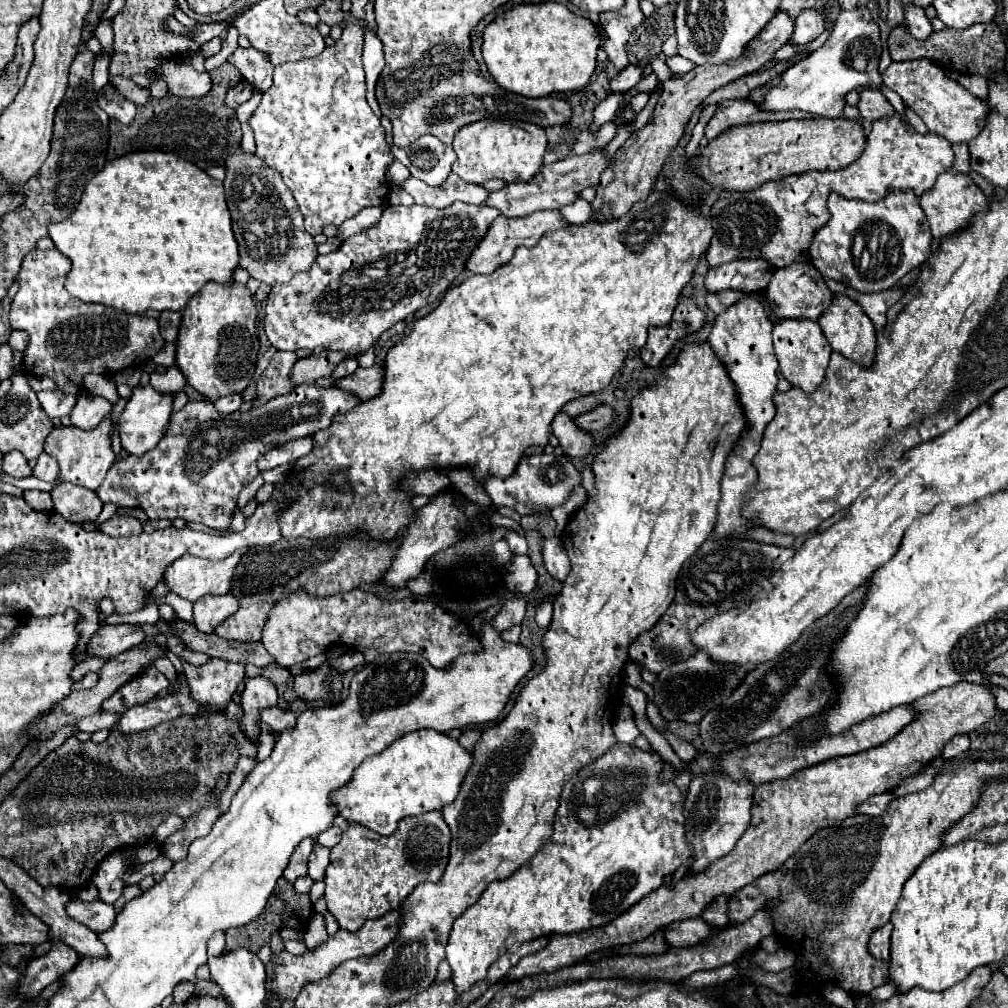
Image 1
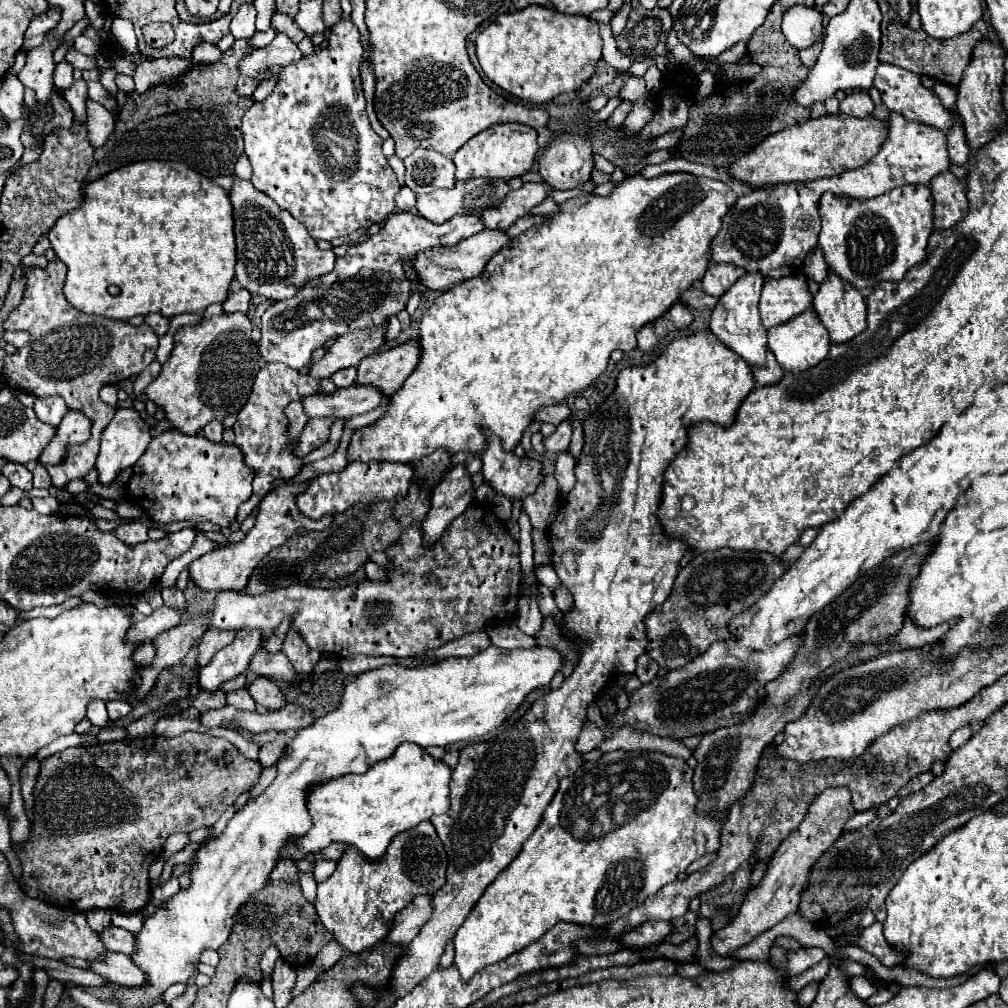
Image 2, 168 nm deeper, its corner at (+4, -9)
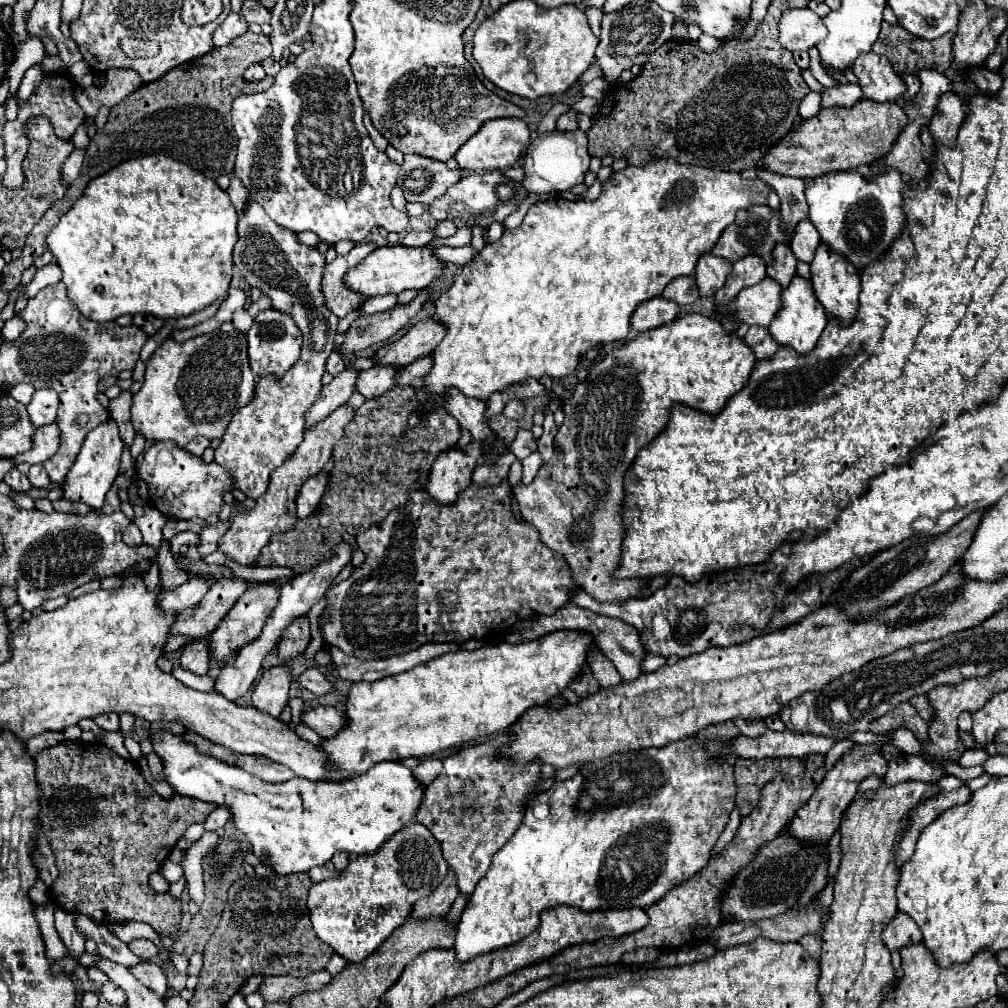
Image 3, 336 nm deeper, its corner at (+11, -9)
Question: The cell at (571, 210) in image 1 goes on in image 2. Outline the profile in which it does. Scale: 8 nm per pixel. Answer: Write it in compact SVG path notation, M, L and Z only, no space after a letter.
M521 217L521 219L517 219L505 233L509 235L509 237L515 237L515 235L519 235L521 231L527 231L529 227L533 227L535 223L543 223L543 219L547 219L547 217Z

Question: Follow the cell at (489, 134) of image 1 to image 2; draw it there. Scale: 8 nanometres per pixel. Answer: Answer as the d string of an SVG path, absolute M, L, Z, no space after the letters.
M501 123L501 125L493 125L485 131L481 131L479 135L475 135L473 139L469 139L465 143L465 147L461 147L455 157L453 163L457 167L457 179L469 179L469 177L485 177L485 179L511 179L511 177L519 177L525 171L531 169L535 157L537 157L537 131L531 129L529 125L521 125L521 123Z

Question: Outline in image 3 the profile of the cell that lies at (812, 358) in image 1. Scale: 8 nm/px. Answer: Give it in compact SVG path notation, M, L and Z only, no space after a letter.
M794 275L792 283L790 283L790 285L784 289L784 293L782 293L782 303L784 303L784 307L782 307L782 311L778 311L776 319L772 319L772 323L770 323L770 327L768 327L772 339L774 339L780 347L790 347L790 349L794 349L794 351L800 353L800 355L806 355L806 353L810 353L810 351L816 347L816 343L818 343L818 339L820 339L824 327L828 325L828 319L826 319L822 307L818 305L818 301L816 301L814 297L816 297L816 295L814 295L814 291L812 291L810 281L806 281L806 279L798 277L798 275Z

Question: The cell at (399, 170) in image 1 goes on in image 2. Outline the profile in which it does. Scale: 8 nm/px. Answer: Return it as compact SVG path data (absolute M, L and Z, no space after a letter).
M403 187L403 189L399 191L399 195L395 197L397 209L399 209L399 211L415 211L415 199L417 199L417 195L415 195L409 187Z

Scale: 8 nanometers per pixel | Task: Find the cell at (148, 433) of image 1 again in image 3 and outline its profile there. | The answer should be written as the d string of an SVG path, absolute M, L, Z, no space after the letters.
M110 417L106 423L98 425L96 429L92 429L86 435L86 441L80 449L80 455L72 467L72 471L68 473L68 479L64 483L64 497L72 499L72 501L82 501L94 509L100 509L104 505L104 497L114 481L114 477L118 475L118 467L120 467L120 457L122 451L126 449L124 439L120 437L118 425L116 421Z

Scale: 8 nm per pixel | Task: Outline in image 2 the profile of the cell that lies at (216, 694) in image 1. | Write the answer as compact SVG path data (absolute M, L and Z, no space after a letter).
M237 629L233 643L223 647L205 667L199 669L199 685L203 691L217 691L221 683L235 679L241 675L255 651L261 647L261 631L253 629Z

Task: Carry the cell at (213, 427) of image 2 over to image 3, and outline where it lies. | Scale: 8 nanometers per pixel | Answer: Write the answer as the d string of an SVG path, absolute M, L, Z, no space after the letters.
M194 437L188 445L186 445L186 449L188 451L192 451L192 455L202 455L204 453L204 449L210 445L210 439L208 437Z

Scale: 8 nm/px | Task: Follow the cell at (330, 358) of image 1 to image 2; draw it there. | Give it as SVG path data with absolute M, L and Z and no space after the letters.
M387 327L379 331L349 331L341 335L333 347L325 353L325 357L311 367L313 377L331 377L335 371L345 367L357 367L359 361L373 351L377 351L385 343Z

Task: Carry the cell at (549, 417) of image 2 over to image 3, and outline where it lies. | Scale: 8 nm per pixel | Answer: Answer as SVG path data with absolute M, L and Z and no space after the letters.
M512 399L512 401L506 403L506 407L504 407L504 415L510 417L510 419L522 419L524 413L526 413L526 407L524 407L524 403L518 401L518 399Z

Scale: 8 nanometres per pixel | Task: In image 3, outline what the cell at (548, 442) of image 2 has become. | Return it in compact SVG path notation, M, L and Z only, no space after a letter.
M520 429L508 451L512 451L518 459L524 459L524 457L528 457L530 453L534 453L536 449L538 449L538 439L532 435L532 431Z

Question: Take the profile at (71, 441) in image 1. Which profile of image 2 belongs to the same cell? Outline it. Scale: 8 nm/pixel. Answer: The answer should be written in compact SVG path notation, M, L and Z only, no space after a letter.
M49 261L47 269L27 267L27 289L23 301L11 311L5 321L7 331L27 331L31 341L5 357L3 379L13 391L27 391L37 397L59 395L65 399L71 411L85 413L91 419L91 435L83 445L69 447L67 457L59 465L49 465L47 471L53 479L53 487L63 487L71 479L83 479L93 467L99 453L99 427L107 427L115 415L115 407L105 405L99 399L99 389L105 385L117 385L135 373L141 373L153 359L159 339L147 323L133 327L125 321L87 315L71 307L63 295L63 283L67 265L63 261Z

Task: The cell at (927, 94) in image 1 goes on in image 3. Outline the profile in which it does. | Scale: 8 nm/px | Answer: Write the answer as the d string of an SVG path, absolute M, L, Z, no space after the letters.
M868 53L860 55L854 63L854 75L860 79L860 87L866 95L866 99L876 101L876 103L886 103L886 101L900 101L906 93L906 83L904 79L892 69L888 59Z

